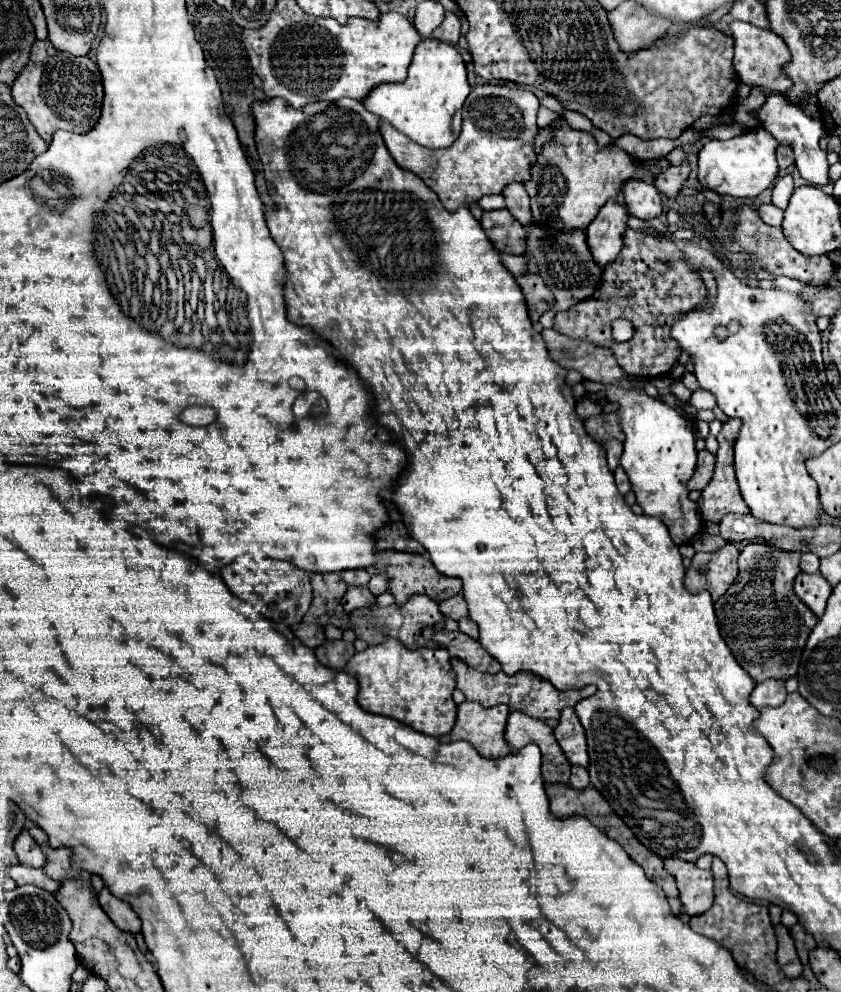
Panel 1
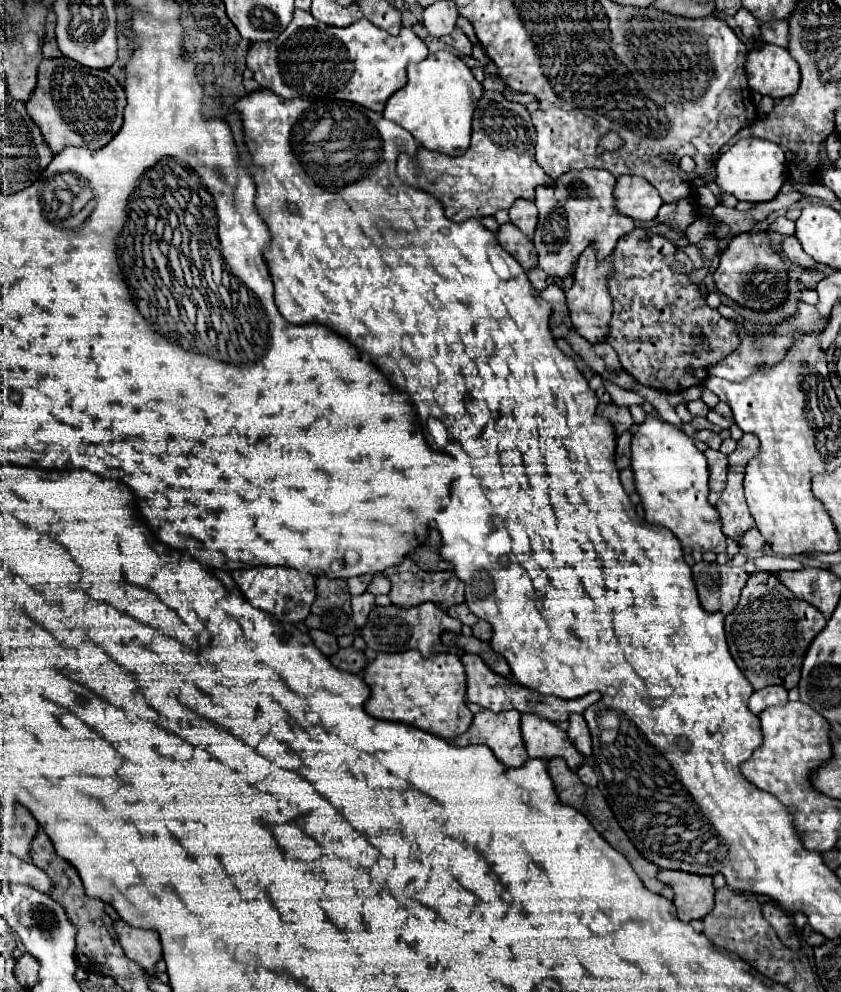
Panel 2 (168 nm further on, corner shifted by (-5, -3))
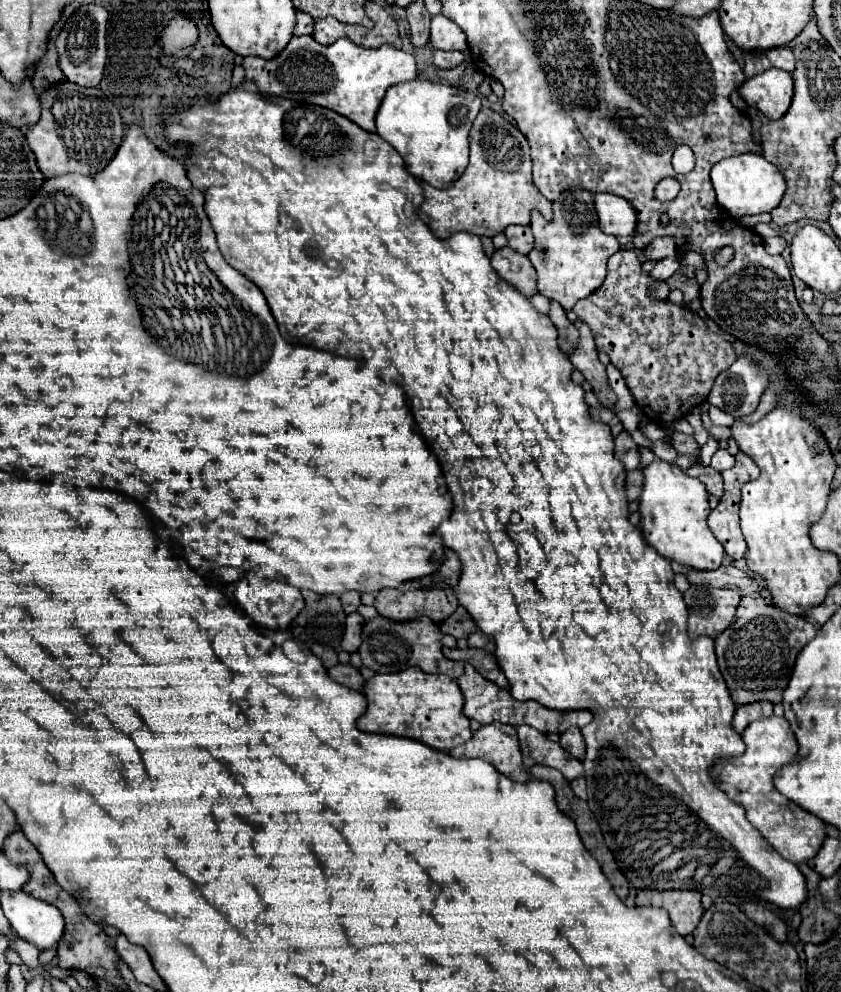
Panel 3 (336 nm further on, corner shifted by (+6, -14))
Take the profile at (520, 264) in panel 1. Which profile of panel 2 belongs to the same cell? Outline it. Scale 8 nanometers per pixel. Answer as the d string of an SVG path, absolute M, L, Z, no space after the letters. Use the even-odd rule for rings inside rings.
M535 267L535 269L531 269L529 273L527 273L527 277L529 277L529 281L533 283L533 287L537 289L537 291L543 291L545 287L547 287L547 275L539 269L539 267Z

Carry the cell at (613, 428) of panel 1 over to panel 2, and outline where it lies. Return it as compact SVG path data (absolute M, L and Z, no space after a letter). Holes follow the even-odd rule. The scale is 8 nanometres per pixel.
M601 403L597 413L613 421L613 427L615 427L617 435L621 435L623 431L631 429L631 425L633 425L633 419L631 419L631 413L629 413L627 407L619 407L615 403Z

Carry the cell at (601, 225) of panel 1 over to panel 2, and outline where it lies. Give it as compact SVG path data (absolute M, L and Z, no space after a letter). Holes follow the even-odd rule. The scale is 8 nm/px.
M589 247L581 253L581 257L577 261L573 287L565 291L573 327L589 343L601 343L607 337L607 327L611 321L611 297L607 293L609 275L611 275L611 259L607 259L605 263L599 263L595 257L595 251Z

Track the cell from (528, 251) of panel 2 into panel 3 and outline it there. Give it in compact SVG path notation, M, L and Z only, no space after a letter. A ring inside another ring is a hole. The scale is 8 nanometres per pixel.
M504 246L496 250L490 260L498 276L512 284L520 294L530 298L536 292L536 272L524 254L518 254L516 250Z

